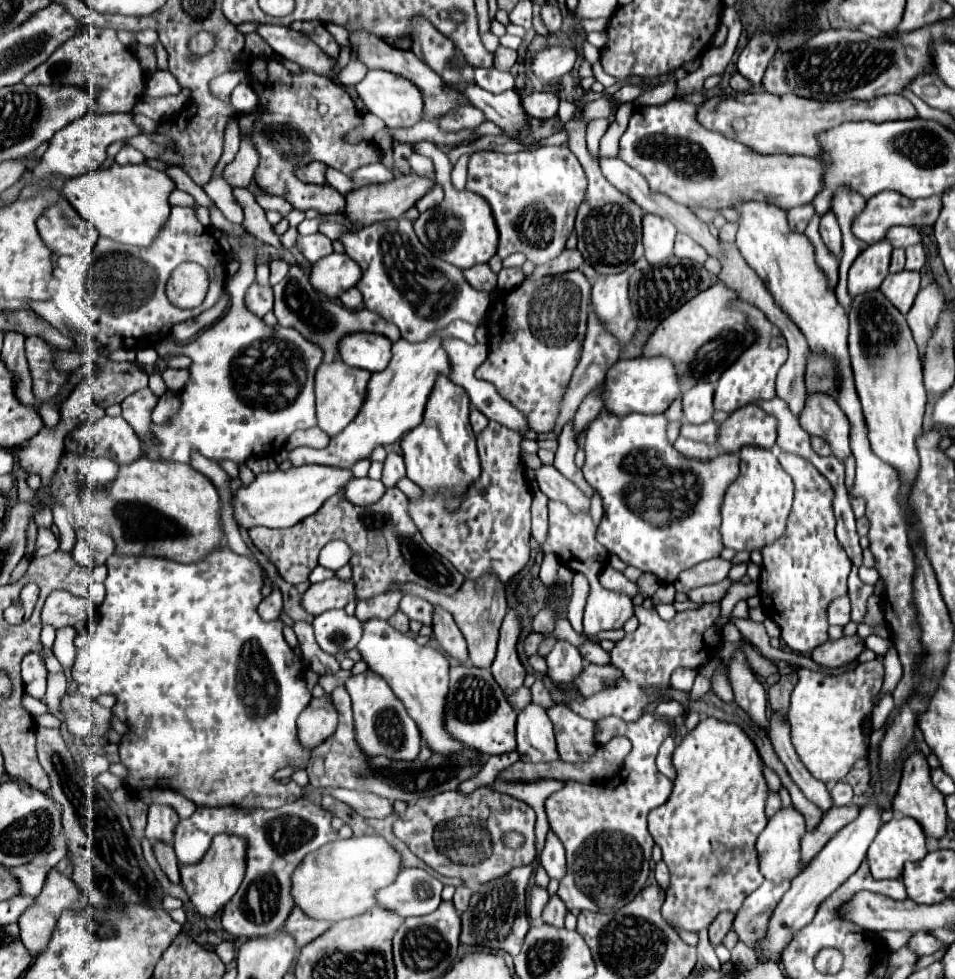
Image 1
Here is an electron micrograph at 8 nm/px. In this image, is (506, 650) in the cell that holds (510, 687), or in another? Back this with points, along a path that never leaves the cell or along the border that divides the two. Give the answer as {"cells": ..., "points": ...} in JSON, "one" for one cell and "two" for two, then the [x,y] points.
{"cells":"one","points":[[506,664]]}

